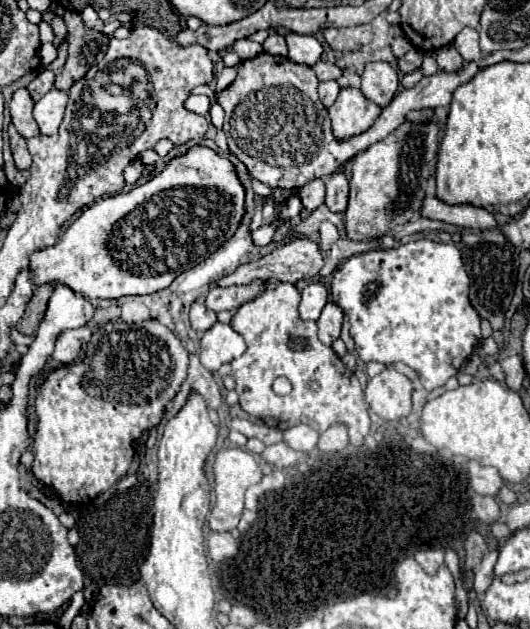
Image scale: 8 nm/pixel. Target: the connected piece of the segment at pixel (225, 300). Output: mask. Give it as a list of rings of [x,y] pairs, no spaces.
[[[258,280],[246,286],[230,286],[230,288],[212,286],[212,290],[206,296],[206,306],[214,312],[238,310],[244,302],[254,300],[262,290],[266,290],[266,286],[268,286],[266,280]]]

